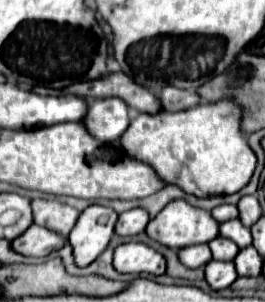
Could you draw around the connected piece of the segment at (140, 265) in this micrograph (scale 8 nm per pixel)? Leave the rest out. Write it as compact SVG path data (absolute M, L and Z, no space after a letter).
M128 242L114 250L114 268L122 274L146 272L160 276L166 272L166 260L160 252L142 242Z

